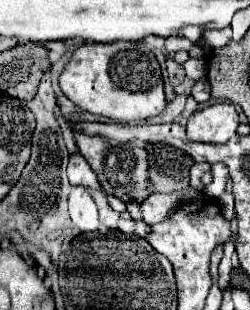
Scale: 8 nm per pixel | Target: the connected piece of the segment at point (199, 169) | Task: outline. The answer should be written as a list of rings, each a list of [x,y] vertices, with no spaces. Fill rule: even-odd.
[[[195,164],[195,166],[191,168],[191,186],[195,186],[195,188],[201,188],[201,190],[203,190],[201,176],[203,176],[205,172],[209,172],[209,170],[211,170],[211,164]]]

